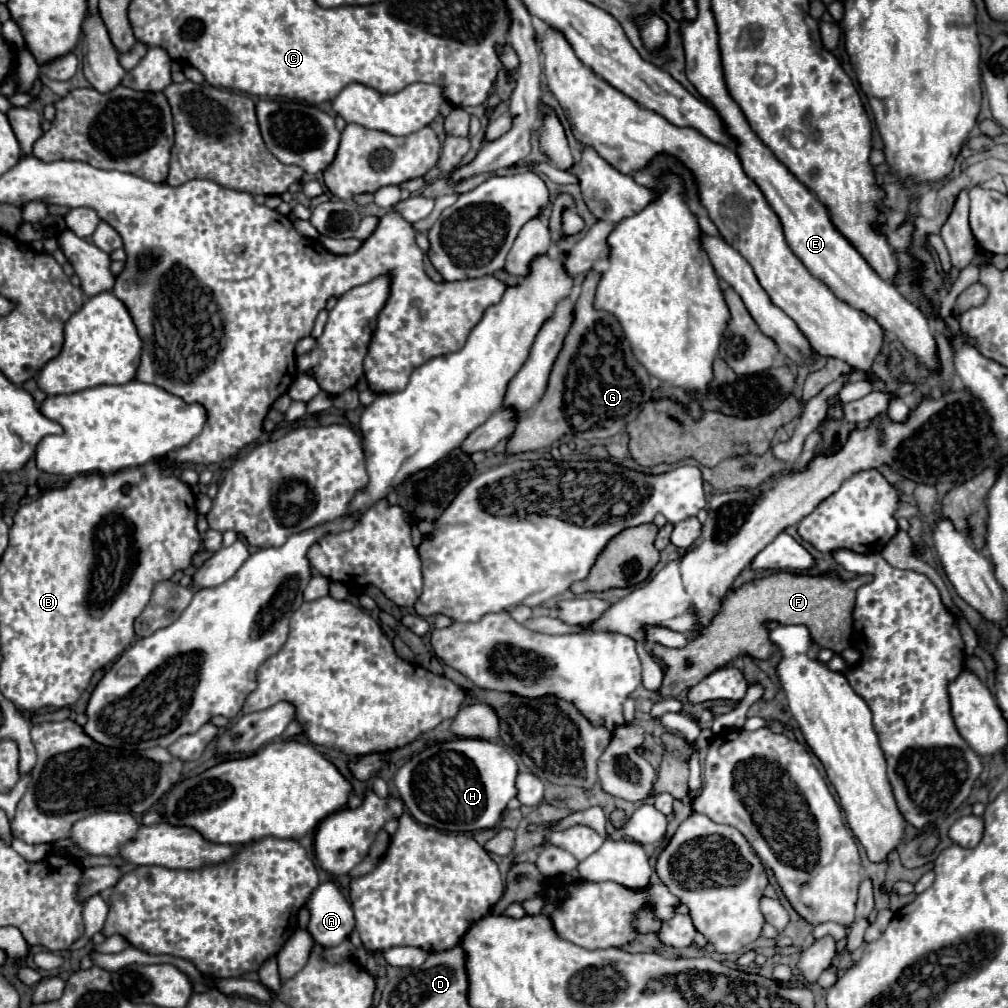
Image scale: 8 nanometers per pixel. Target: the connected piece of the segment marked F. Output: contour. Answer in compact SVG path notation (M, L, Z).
M787 572L773 574L761 580L743 584L737 590L731 590L721 600L721 610L703 626L699 626L689 644L683 648L665 648L663 644L651 646L651 656L657 656L665 664L665 678L659 688L659 696L677 698L681 692L695 686L701 678L713 670L731 664L737 654L749 654L753 658L765 660L775 650L769 646L769 636L765 634L763 622L769 618L785 624L805 624L817 646L829 648L839 654L849 644L849 634L853 626L853 606L855 592L859 586L867 584L871 576L857 576L855 580L843 582L835 574L829 576L793 576Z

